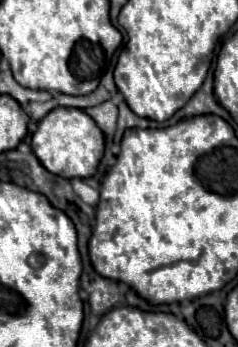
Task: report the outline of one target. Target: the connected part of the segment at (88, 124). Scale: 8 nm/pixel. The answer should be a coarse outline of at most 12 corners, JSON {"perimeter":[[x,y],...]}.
{"perimeter":[[53,108],[31,140],[63,178],[89,178],[105,140],[77,108]]}

